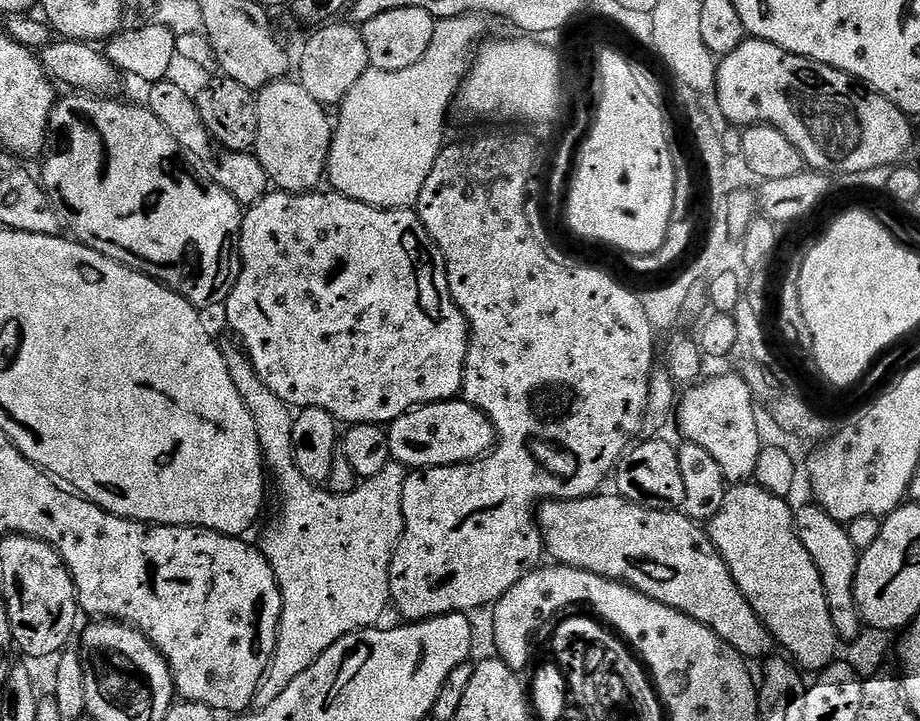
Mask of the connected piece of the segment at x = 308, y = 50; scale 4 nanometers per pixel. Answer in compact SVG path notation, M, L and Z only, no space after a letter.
M329 22L317 27L313 31L316 33L305 42L304 49L300 52L300 76L298 75L298 82L306 90L306 94L310 94L310 98L314 98L314 102L325 106L343 104L346 94L350 94L350 90L354 90L358 78L362 78L362 74L366 74L366 70L370 66L363 31L352 22L347 22L348 24L336 23L340 22Z

